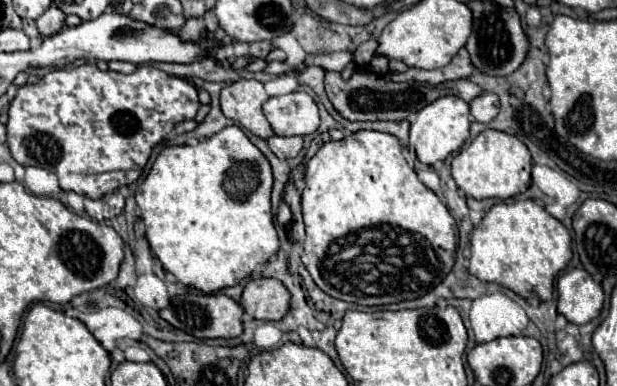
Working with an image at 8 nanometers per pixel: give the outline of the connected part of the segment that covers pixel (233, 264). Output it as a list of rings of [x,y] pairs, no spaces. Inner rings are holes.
[[[231,125],[197,145],[171,145],[165,147],[155,159],[149,175],[137,189],[137,205],[145,223],[145,235],[163,263],[165,271],[173,273],[177,281],[195,287],[203,293],[215,293],[225,287],[237,285],[249,277],[257,265],[277,253],[279,239],[271,213],[271,167],[263,153],[247,139],[247,135]]]

